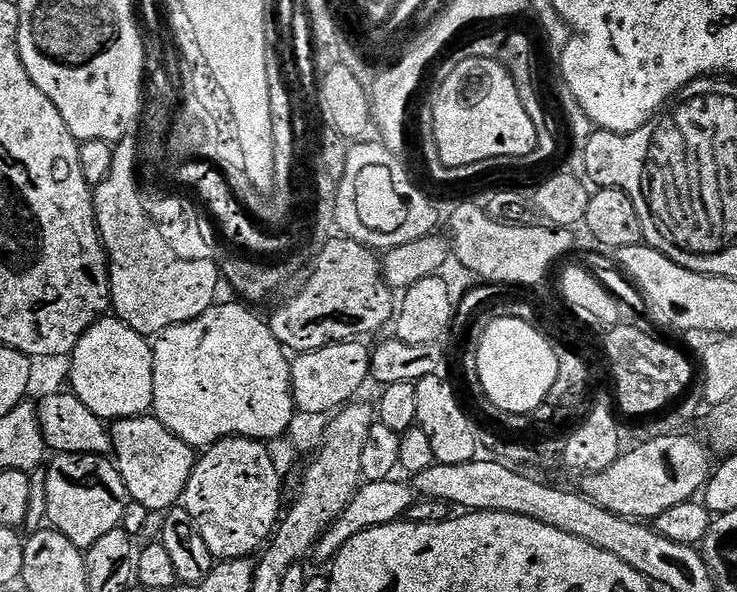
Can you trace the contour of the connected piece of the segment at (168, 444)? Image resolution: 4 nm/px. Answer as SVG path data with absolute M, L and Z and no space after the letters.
M155 415L131 416L129 420L117 420L111 425L112 451L116 468L122 474L129 497L135 503L146 506L149 512L167 512L181 503L186 482L194 470L197 453L182 438L178 438Z

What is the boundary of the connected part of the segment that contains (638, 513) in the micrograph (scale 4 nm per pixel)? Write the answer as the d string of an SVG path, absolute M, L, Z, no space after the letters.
M663 434L640 444L637 448L625 451L614 462L614 466L606 466L601 472L589 472L583 477L582 491L585 496L598 506L610 510L614 514L626 517L627 520L652 522L662 510L670 510L673 506L682 506L693 499L707 484L714 471L714 456L709 445L703 439L695 440L688 434Z

